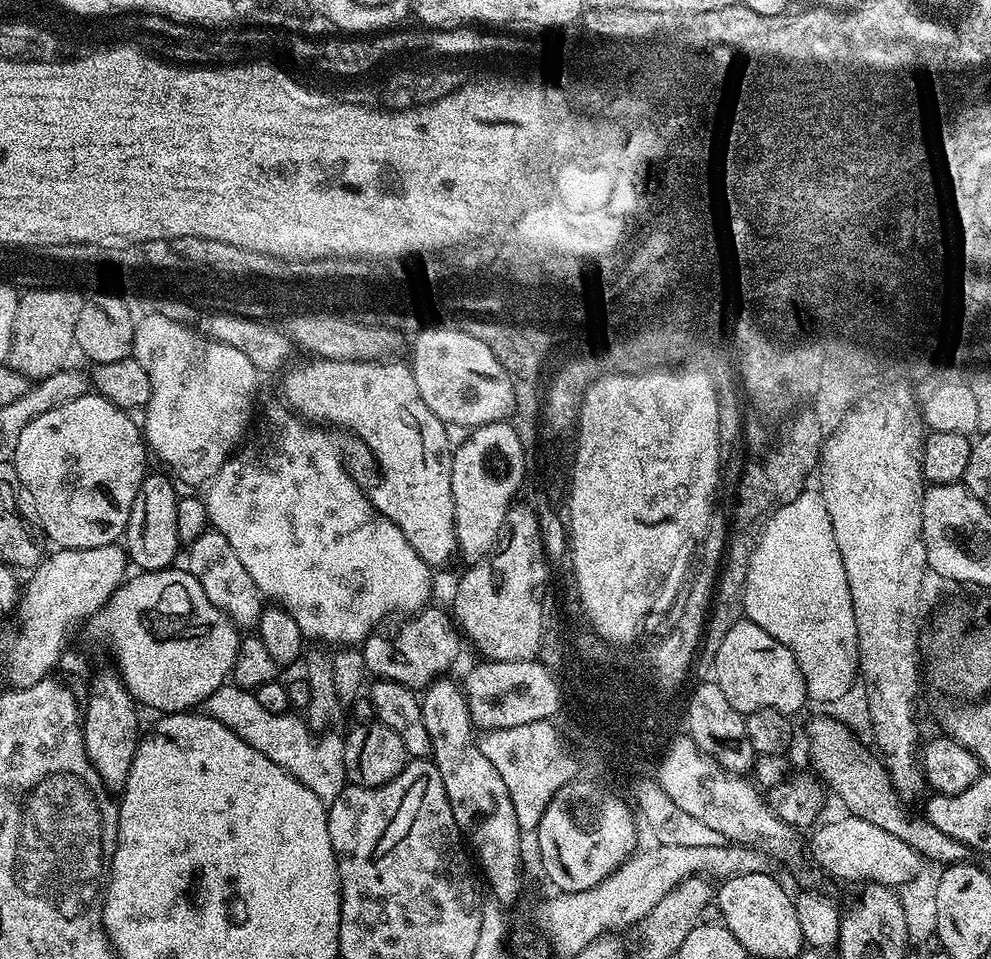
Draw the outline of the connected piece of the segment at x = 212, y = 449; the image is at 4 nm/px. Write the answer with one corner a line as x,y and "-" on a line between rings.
162,314
139,321
135,327
138,334
132,343
132,356
145,368
152,382
152,393
146,405
148,417
142,420
142,435
147,447
156,451
161,462
169,468
167,471
181,485
207,485
218,474
220,467
241,447
240,439
248,423
249,428
253,423
252,403
256,400
258,371
250,358
234,346
209,339
195,327
188,330
176,328
176,323
170,322

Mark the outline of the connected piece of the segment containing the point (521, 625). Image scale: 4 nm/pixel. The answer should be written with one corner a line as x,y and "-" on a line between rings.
510,507
506,524
506,539
499,551
491,559
473,563
457,582
450,612
467,641
469,638
483,659
534,660
532,652
536,643
544,644
546,637
540,633
540,607
536,600
550,592
547,561
540,556
539,518
531,507
525,512
516,512

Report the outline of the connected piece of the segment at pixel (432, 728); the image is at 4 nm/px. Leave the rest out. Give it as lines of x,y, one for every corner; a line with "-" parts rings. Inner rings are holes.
448,679
435,680
422,692
420,709
422,722
426,722
426,734
430,734
432,743
430,759
435,764
438,774
442,774
442,786
446,786
446,798
450,802
454,822
460,827
461,837
474,853
475,863
482,876
482,871
484,871
484,876
488,879
488,888
492,891
489,892
491,899
501,906
509,906
508,904
514,903
520,896
520,876
522,877
520,831
518,820
514,818
514,804
510,802
510,794
506,794
506,782
498,778
498,770
494,770
494,766
490,766
490,758
482,754
463,687
457,681
455,684
454,681

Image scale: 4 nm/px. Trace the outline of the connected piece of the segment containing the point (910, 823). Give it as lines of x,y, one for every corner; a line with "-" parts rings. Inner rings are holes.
828,716
818,717
808,728
808,756
816,767
815,775
828,788
832,787
833,794
848,807
847,811
851,815
886,830
886,834
894,834
894,838
902,838
902,842
906,842
925,861
945,866
965,863
969,859
970,849
962,842
950,838
950,834
942,834
938,826
923,819
915,820
904,809
900,801
901,793
892,785
883,759
869,748
854,733
848,732
842,721
831,720

